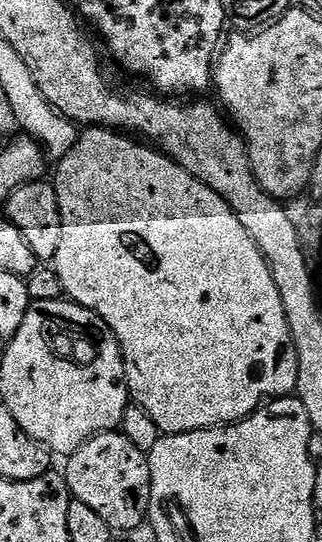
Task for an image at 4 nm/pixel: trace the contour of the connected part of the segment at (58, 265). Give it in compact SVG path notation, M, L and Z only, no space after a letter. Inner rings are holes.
M88 126L84 131L87 132L84 135L82 132L76 138L70 153L58 160L56 167L59 168L53 178L61 213L61 242L57 245L53 266L62 294L70 302L97 313L97 317L101 317L101 321L105 321L105 325L109 325L117 337L123 354L128 396L141 405L141 409L145 409L153 421L157 421L157 429L163 435L226 427L228 423L239 423L270 400L290 396L299 386L297 349L289 329L285 305L281 305L281 293L277 293L277 281L273 281L271 266L265 261L261 249L257 249L257 241L249 237L249 229L237 221L233 209L229 209L229 205L216 191L197 181L197 177L181 169L181 165L154 146L144 145L115 129Z

